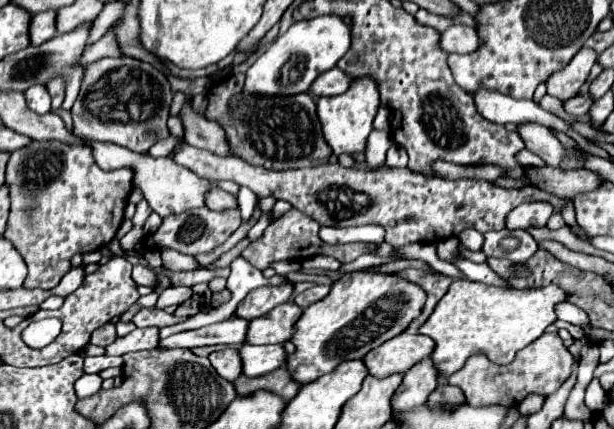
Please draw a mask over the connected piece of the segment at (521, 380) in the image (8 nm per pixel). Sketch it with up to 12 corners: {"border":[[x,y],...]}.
{"border":[[556,333],[508,365],[472,355],[448,379],[470,405],[550,395],[574,357]]}

